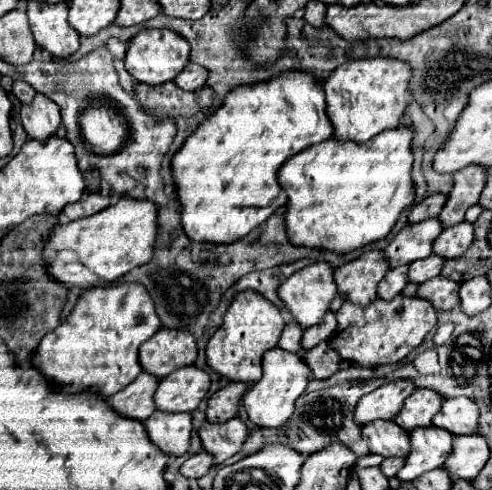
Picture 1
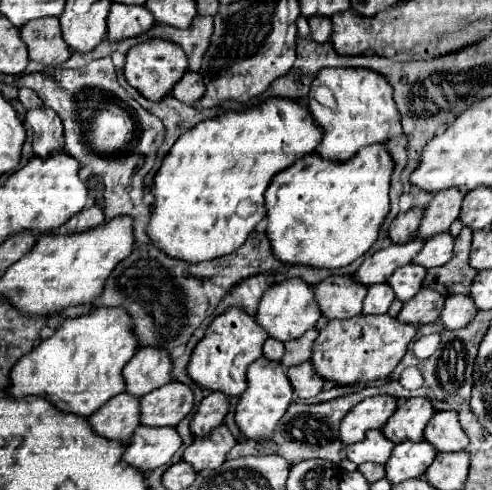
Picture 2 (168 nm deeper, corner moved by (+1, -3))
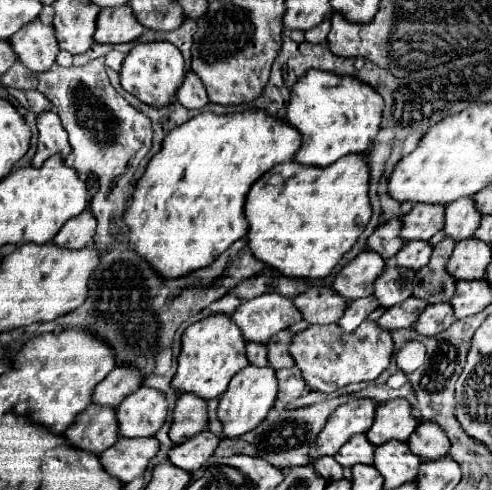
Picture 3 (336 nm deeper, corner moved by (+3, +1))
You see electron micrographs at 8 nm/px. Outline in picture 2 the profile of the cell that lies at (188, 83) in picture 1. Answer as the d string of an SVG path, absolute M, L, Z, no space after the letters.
M186 72L186 74L182 76L182 80L174 86L172 96L178 98L180 102L188 104L188 106L194 106L194 104L202 98L204 90L206 90L206 88L204 88L204 82L202 82L200 72Z

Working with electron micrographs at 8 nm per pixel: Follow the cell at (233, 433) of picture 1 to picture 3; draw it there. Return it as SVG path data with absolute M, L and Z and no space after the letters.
M204 430L186 440L184 444L174 446L168 454L168 460L186 472L194 472L202 468L204 462L214 454L218 442L220 442L218 436L214 436L210 430Z

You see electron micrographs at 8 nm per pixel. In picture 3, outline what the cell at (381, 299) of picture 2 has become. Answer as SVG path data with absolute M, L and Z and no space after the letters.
M366 296L366 298L360 298L360 300L354 300L348 304L348 308L344 310L344 316L338 320L338 326L344 330L344 332L352 332L354 328L358 328L366 316L378 308L378 300L374 296Z

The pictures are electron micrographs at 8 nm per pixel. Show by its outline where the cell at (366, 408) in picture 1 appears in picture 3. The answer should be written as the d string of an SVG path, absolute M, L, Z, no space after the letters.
M352 398L346 404L340 404L328 418L316 446L310 450L310 458L334 456L354 434L364 434L372 426L376 412L376 402L370 398Z

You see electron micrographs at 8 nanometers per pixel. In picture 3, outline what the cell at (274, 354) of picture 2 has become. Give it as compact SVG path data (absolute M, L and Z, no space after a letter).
M248 342L248 344L246 344L246 358L248 358L250 364L266 366L266 364L268 364L266 346L264 346L264 344L256 344L256 342Z

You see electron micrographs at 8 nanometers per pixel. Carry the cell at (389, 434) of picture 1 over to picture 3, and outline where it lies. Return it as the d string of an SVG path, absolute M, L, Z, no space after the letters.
M356 434L340 448L340 452L334 456L334 460L342 468L352 468L354 464L372 464L374 444L370 444L366 440L366 434Z

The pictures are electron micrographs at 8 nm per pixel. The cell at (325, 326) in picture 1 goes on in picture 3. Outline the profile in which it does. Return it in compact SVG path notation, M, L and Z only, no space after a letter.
M284 330L284 332L278 332L276 336L272 336L272 340L266 342L266 348L268 348L268 364L274 370L294 366L290 354L288 354L290 340L292 340L292 332L290 330Z

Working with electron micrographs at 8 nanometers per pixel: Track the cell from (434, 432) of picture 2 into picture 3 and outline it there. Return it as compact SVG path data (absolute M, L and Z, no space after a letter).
M420 422L418 428L412 432L408 446L412 454L422 458L424 462L438 460L442 456L448 456L450 452L450 440L446 432L434 422Z

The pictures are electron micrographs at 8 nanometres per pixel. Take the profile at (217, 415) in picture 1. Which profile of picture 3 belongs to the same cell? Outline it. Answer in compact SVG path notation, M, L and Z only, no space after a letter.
M180 394L172 412L170 440L174 444L182 444L194 434L202 432L206 426L208 426L206 400L196 398L192 394Z

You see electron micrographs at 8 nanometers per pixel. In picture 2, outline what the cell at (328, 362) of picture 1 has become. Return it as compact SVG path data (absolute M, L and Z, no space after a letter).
M310 360L302 362L294 368L288 368L288 378L290 378L298 398L312 398L318 392L322 392L322 388L324 388L324 380L322 380L322 376L318 376L314 372L314 366L310 364Z

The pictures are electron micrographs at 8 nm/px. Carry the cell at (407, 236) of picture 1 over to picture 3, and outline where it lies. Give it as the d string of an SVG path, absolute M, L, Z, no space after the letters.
M360 252L352 262L348 262L336 276L332 288L346 300L358 300L372 294L374 280L384 270L384 260L376 252Z

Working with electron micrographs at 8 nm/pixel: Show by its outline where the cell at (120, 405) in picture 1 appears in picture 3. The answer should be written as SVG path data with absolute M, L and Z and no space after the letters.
M90 404L84 412L80 412L80 416L76 416L72 428L64 432L64 438L74 448L98 456L104 452L104 448L110 448L120 438L114 410Z

